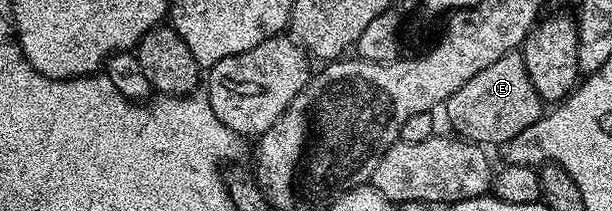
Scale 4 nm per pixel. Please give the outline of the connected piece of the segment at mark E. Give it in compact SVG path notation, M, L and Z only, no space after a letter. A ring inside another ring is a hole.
M514 52L499 56L495 64L471 76L471 80L467 80L459 92L452 94L443 103L444 110L445 118L454 130L452 133L458 139L484 144L486 147L500 147L519 136L523 128L531 128L531 124L541 119L543 103L535 92L535 86L531 84L531 78L527 76L524 53Z

